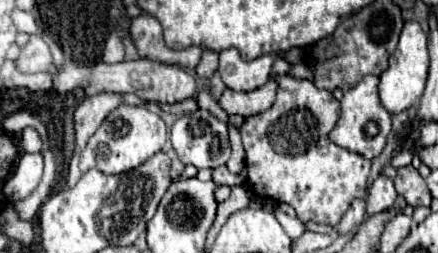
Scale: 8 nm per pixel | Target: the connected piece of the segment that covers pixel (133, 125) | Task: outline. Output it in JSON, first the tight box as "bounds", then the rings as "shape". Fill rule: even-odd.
{"bounds":[79,105,165,175],"shape":[[[119,105],[105,117],[103,125],[95,131],[87,147],[81,151],[79,169],[87,171],[91,167],[97,167],[99,171],[109,175],[125,173],[143,165],[151,155],[161,151],[163,145],[165,145],[165,123],[157,113],[151,113],[145,107]]]}

